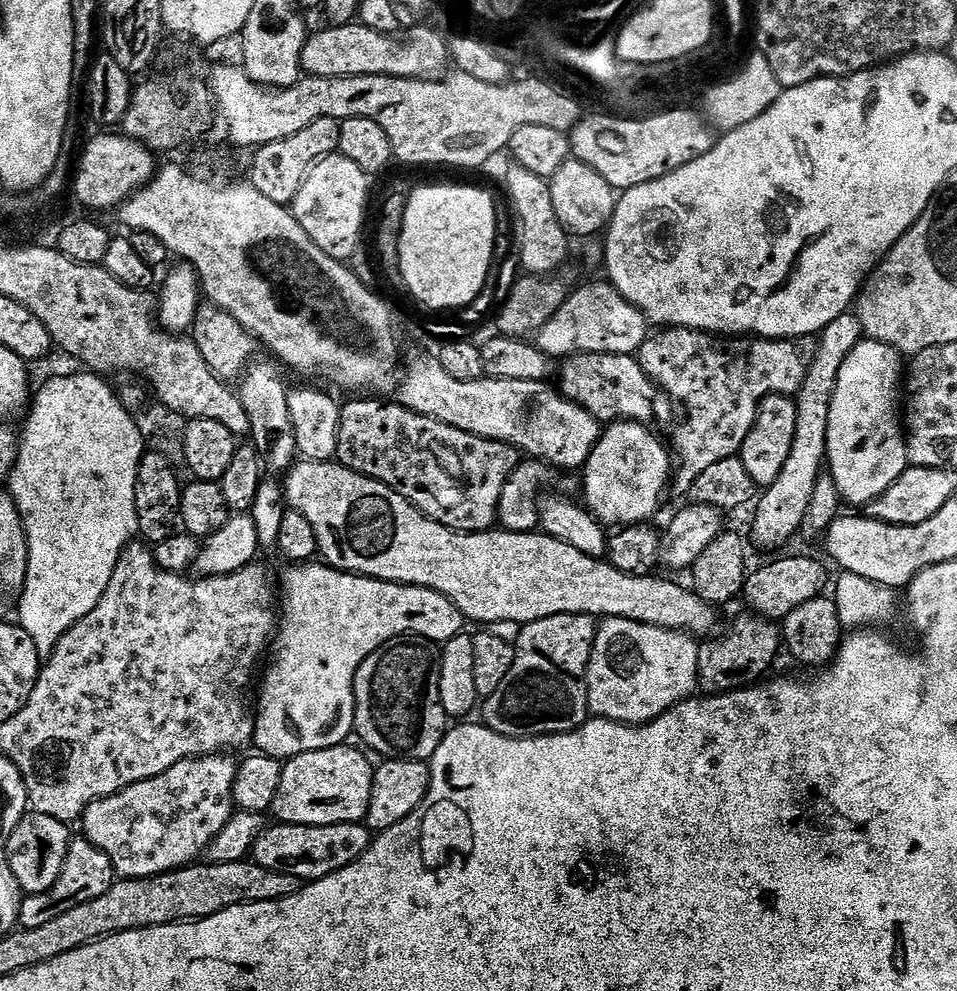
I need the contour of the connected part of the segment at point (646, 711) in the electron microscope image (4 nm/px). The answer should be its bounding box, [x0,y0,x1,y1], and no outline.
[587,616,700,727]

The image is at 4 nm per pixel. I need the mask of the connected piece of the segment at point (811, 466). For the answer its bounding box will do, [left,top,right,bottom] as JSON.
[752,312,864,548]

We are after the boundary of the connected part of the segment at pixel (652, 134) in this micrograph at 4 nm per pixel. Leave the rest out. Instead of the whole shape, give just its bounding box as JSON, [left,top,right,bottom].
[571,106,705,190]

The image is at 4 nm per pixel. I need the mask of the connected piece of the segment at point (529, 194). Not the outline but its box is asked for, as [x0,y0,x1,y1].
[508,171,570,277]

